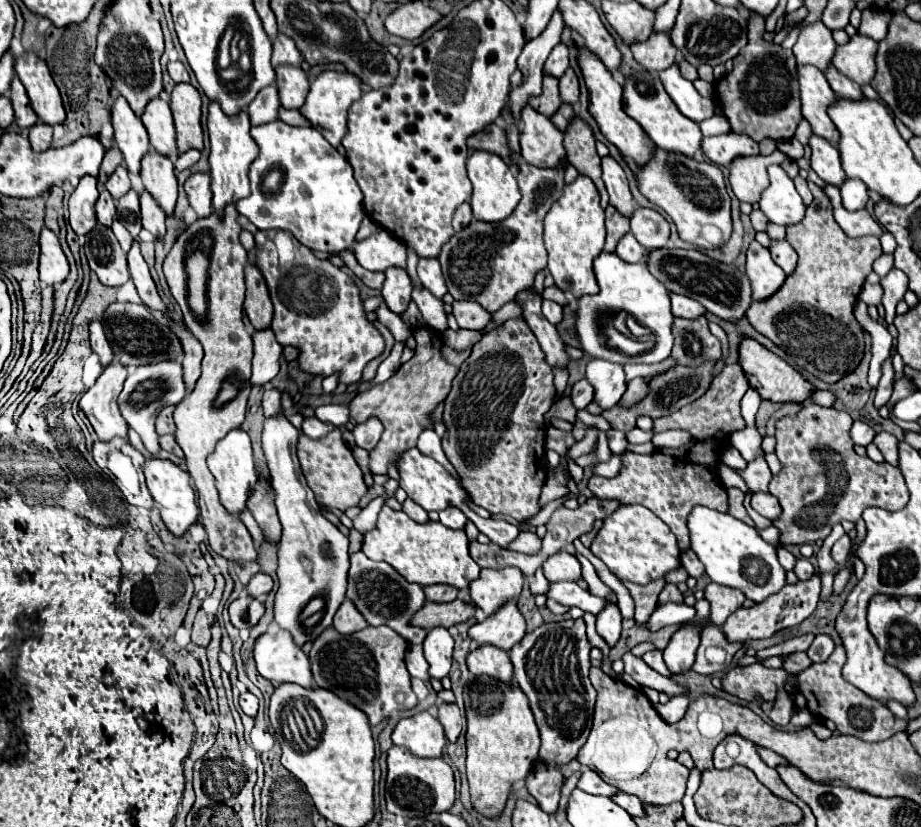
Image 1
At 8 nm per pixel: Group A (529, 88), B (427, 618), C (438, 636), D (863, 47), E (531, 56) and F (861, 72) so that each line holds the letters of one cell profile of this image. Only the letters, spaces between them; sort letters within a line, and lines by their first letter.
A E
B
C
D F

